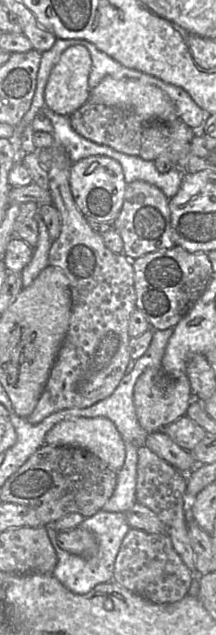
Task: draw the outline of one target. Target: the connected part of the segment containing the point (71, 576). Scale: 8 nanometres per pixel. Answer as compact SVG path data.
M102 510L98 511L91 517L85 518L80 526L92 532L96 538L97 551L96 554L91 558L83 558L81 556L73 555L67 551L64 551L58 544L58 532L53 528L52 525L45 525L45 527L47 527L51 544L54 547L58 557L58 562L53 572L53 576L71 592L78 595L84 595L99 584L114 581L113 577L115 562L123 539L131 527L128 525L125 513L107 512Z

